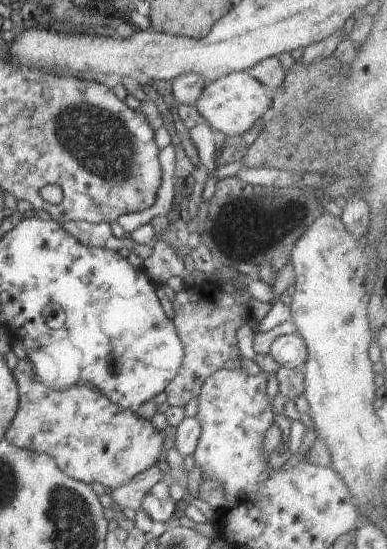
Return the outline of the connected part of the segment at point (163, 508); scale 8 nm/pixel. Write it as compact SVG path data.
M170 482L156 483L145 494L140 507L155 521L167 521L176 513L176 493Z

